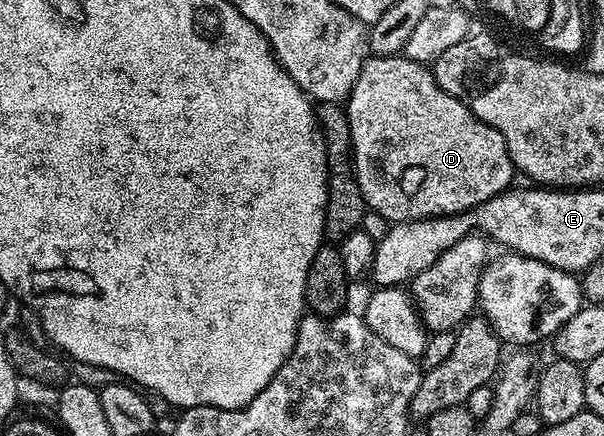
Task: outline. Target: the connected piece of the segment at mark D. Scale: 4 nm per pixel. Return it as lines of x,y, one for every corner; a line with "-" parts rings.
397,54
395,56
369,55
364,64
360,67
358,78
354,82
352,92
349,93
346,101
346,111
350,122
350,138
352,139
352,150
350,159
354,169
354,179
362,190
362,198
365,205
371,211
382,214
390,222
401,220
429,220
431,216
453,216
459,212
470,212
477,208
482,202
494,198
499,192
505,191
513,183
514,165
506,142
498,130
486,126
475,114
467,103
463,104
460,96
451,96
434,78
431,67
426,64
419,64
410,59
409,56

